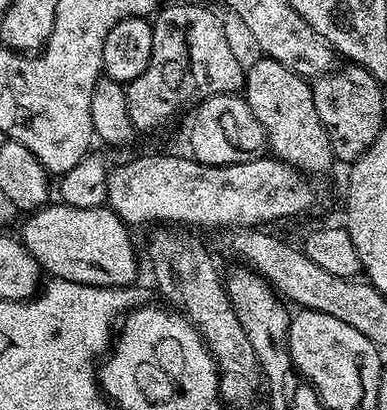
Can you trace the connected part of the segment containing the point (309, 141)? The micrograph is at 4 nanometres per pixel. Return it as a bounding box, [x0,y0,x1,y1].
[243,57,334,173]

